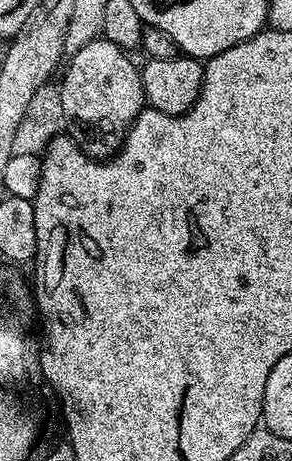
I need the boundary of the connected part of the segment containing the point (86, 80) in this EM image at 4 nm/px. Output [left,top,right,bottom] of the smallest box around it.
[59,36,147,160]

